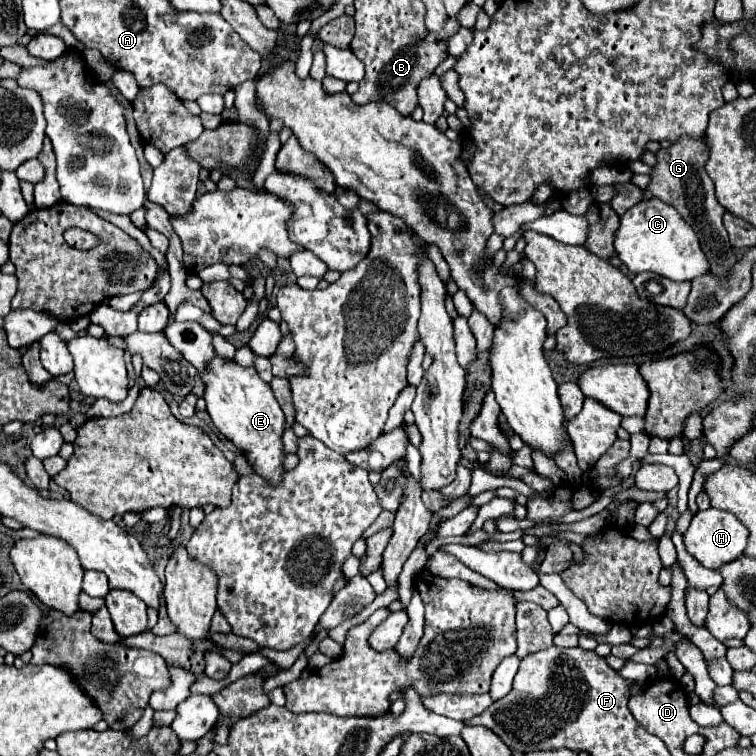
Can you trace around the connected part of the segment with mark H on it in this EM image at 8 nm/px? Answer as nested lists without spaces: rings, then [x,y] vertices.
[[[706,509],[706,511],[698,511],[692,517],[690,527],[682,537],[684,537],[686,551],[694,559],[698,559],[706,569],[720,569],[724,563],[730,563],[742,555],[742,549],[746,547],[748,541],[748,529],[728,511]]]

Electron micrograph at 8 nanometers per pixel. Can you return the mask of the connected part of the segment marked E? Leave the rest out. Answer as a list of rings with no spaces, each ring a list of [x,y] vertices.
[[[218,355],[210,363],[210,369],[202,381],[206,383],[204,401],[208,405],[214,427],[244,453],[256,475],[266,477],[270,485],[280,485],[286,455],[282,447],[282,433],[286,429],[286,423],[270,385],[258,377],[254,367],[240,367],[234,361],[224,361]]]

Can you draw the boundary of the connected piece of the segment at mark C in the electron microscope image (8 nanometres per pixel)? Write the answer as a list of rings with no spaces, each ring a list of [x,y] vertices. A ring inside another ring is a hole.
[[[656,197],[650,201],[640,201],[622,215],[614,237],[614,249],[620,261],[632,273],[652,271],[670,281],[692,281],[698,275],[706,275],[710,269],[694,229],[686,225],[686,221],[672,205]]]

